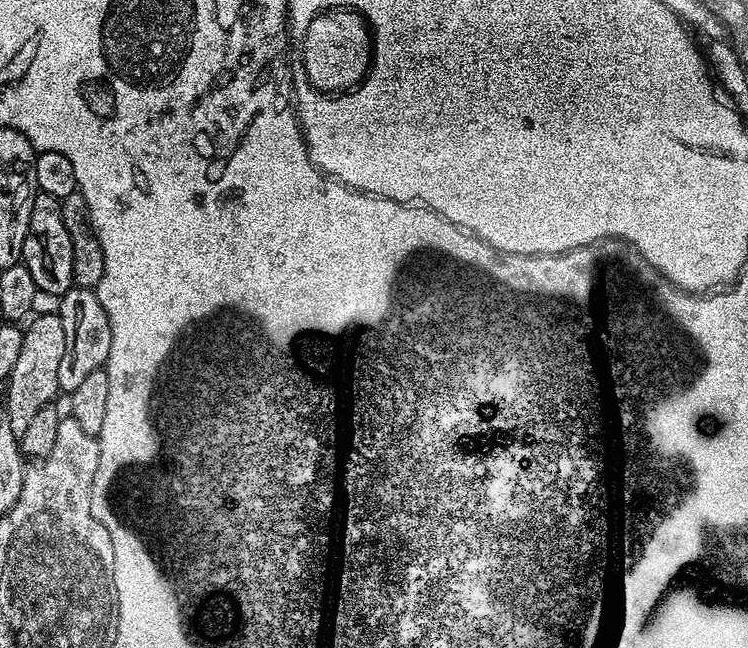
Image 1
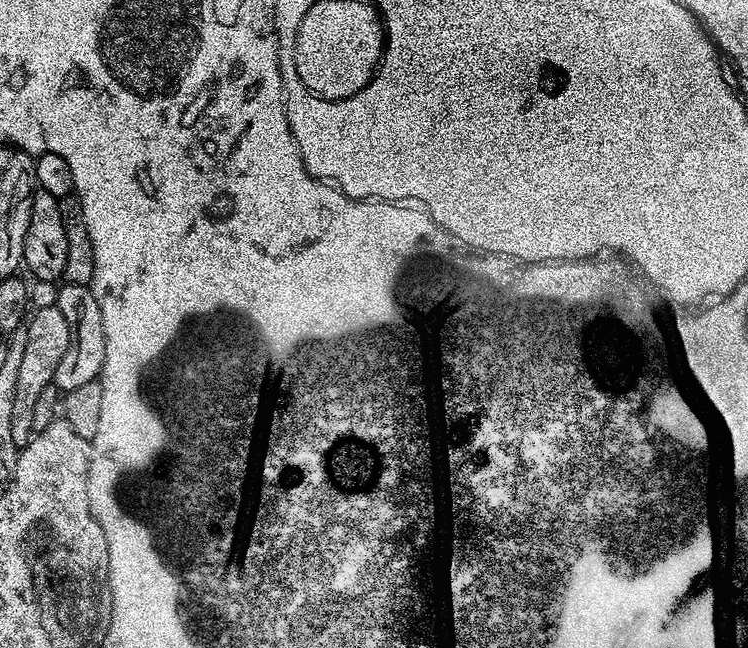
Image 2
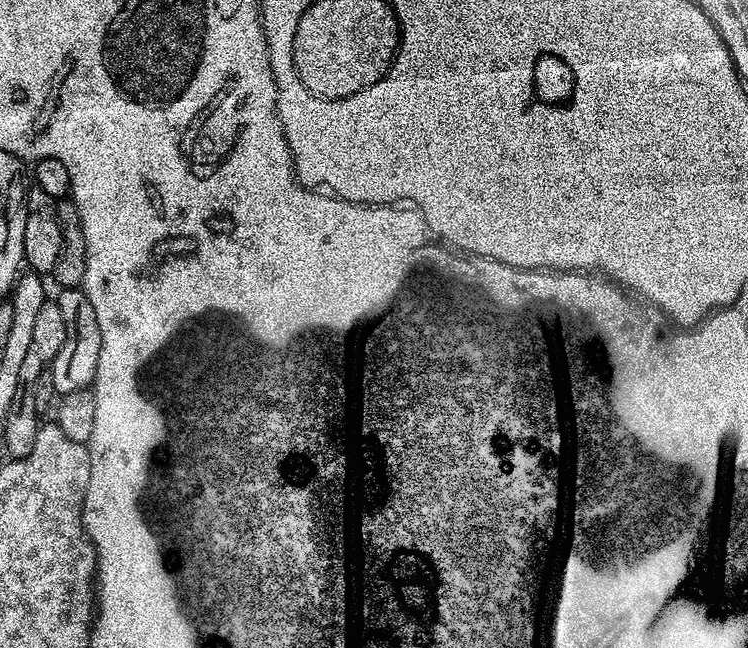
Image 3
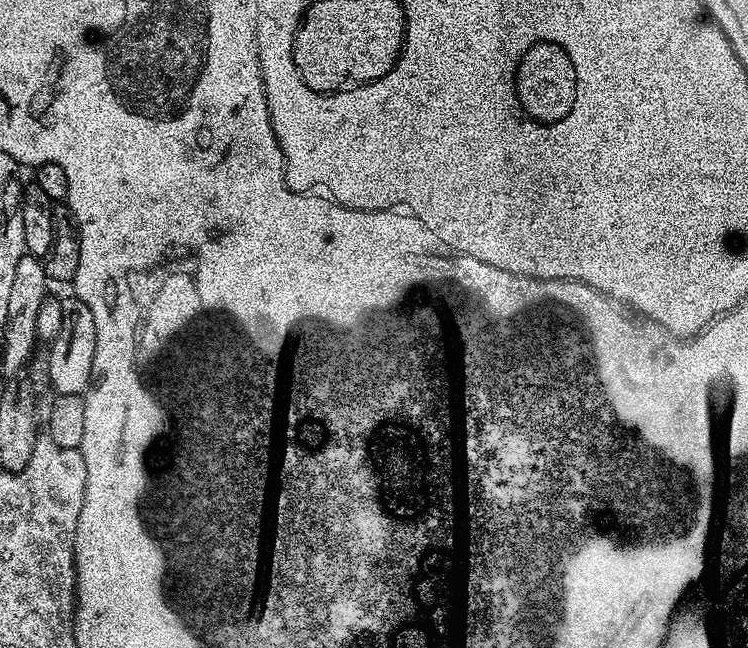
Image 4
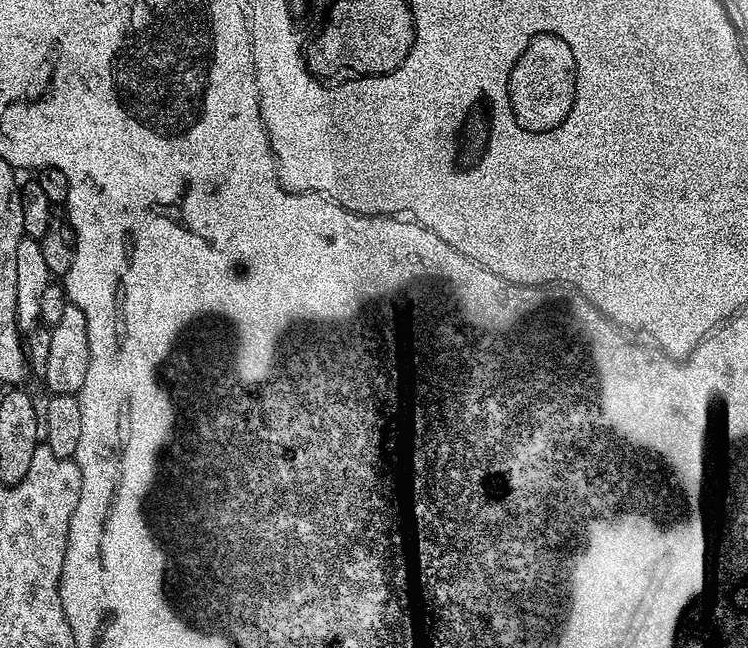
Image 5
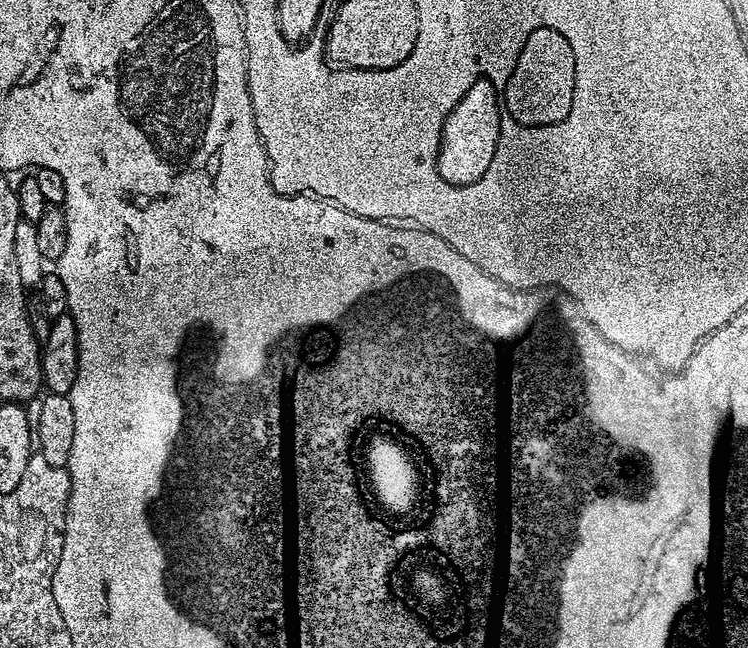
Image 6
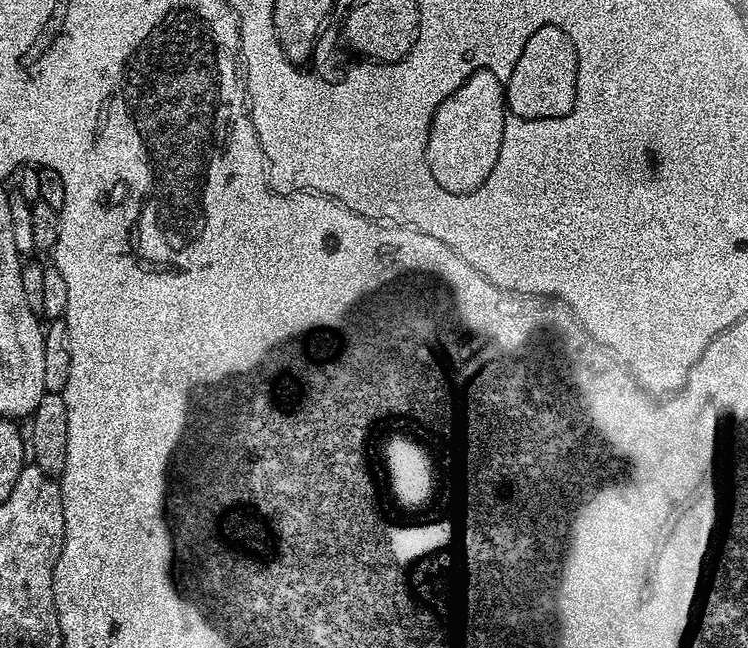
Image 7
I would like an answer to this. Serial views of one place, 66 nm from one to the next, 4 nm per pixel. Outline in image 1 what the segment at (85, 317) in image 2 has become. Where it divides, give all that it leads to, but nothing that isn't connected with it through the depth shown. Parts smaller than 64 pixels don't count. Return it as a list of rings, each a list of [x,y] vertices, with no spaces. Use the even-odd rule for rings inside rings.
[[[74,286],[65,296],[59,297],[58,304],[62,326],[66,326],[66,358],[62,358],[62,366],[58,366],[58,386],[61,393],[72,393],[90,374],[94,374],[94,370],[107,365],[112,341],[110,318],[106,318],[102,302],[98,302],[95,291],[90,288]]]

